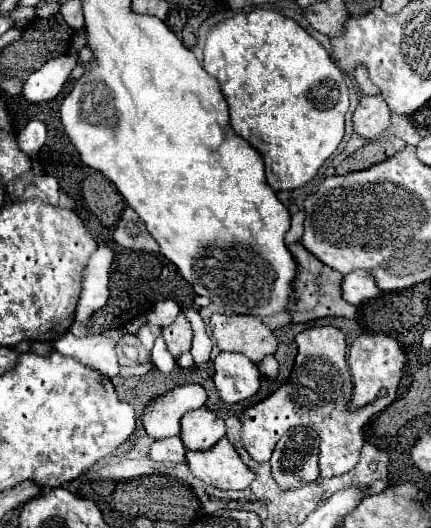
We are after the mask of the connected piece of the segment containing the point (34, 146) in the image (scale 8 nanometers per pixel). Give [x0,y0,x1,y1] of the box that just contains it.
[17,121,45,157]

